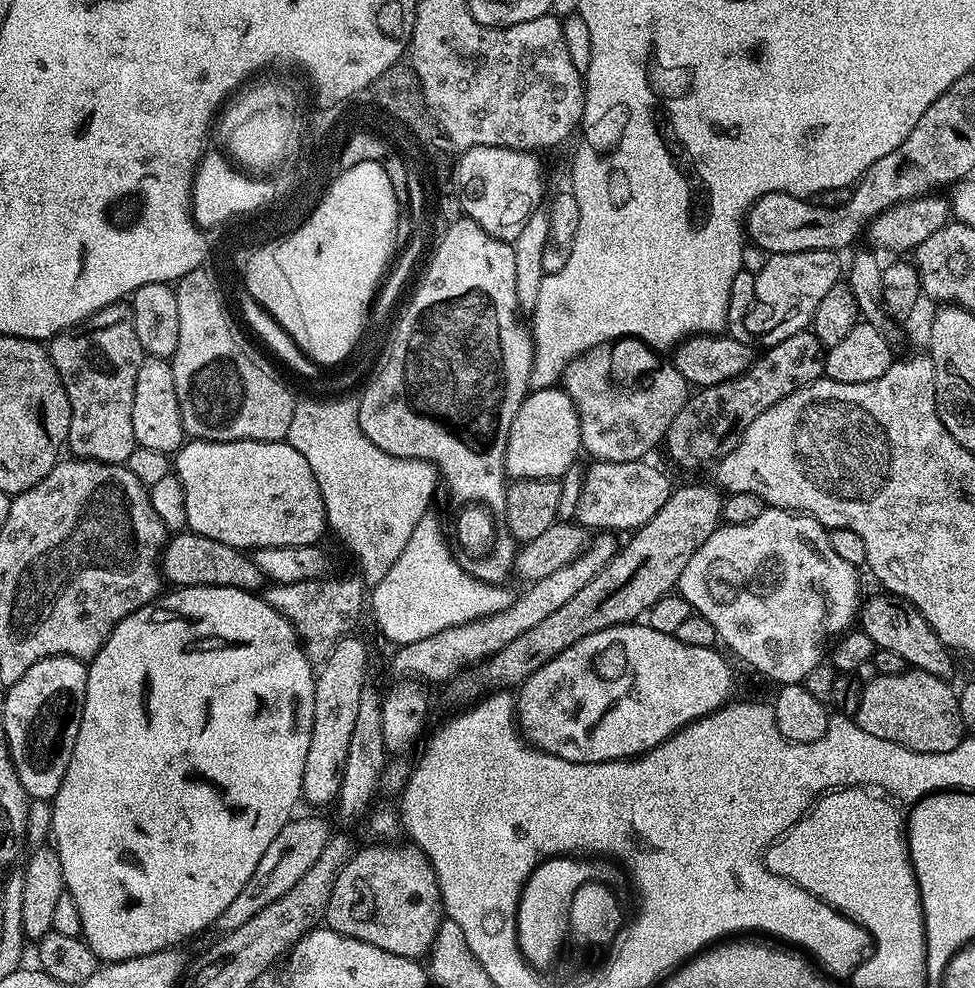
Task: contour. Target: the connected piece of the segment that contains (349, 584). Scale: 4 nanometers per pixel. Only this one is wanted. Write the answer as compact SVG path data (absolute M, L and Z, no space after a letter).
M363 579L356 580L307 580L293 584L269 583L262 595L266 606L278 610L278 614L292 623L305 652L313 661L323 661L338 641L353 631L360 620L360 611L366 608L366 585Z

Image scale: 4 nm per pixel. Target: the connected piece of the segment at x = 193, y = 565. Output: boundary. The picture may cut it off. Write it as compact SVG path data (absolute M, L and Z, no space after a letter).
M185 530L177 532L169 539L162 553L162 574L169 585L182 588L194 586L230 586L238 590L259 593L266 581L262 570L254 566L251 555L241 549L231 548L222 542L214 542L214 538L206 538L202 534Z

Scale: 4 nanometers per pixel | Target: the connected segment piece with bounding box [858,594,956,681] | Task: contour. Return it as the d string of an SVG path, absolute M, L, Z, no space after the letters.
M891 594L880 595L884 596L872 596L869 600L867 597L863 601L858 613L858 624L862 631L873 639L877 648L891 650L901 658L906 658L906 662L915 671L951 681L956 672L956 664L952 661L953 653L948 645L940 641L930 622L926 622L923 614L908 600Z

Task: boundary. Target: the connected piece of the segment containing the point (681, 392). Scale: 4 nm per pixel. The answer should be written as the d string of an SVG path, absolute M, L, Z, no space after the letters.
M616 338L611 342L596 342L581 356L575 356L562 373L562 387L576 407L580 419L580 443L593 461L630 462L643 460L656 443L668 434L670 422L688 401L690 385L682 378L671 359L663 360L659 351L653 350L635 338Z

